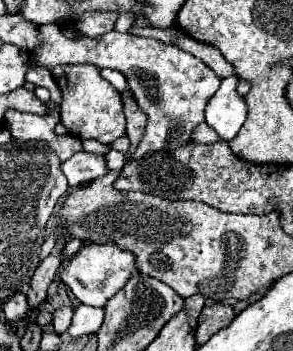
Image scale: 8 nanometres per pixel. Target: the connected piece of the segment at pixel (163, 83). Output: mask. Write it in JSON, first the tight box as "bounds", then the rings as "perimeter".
{"bounds":[29,25,221,159],"perimeter":[[[57,25],[39,27],[39,45],[29,55],[29,65],[53,69],[53,65],[95,65],[99,69],[121,71],[129,83],[129,89],[147,115],[143,137],[133,153],[133,159],[141,159],[149,151],[179,149],[193,143],[193,129],[205,121],[205,107],[221,85],[221,79],[203,61],[191,53],[165,45],[161,41],[135,37],[129,33],[105,33],[99,37],[81,37],[81,41],[69,41],[61,37]]]}

